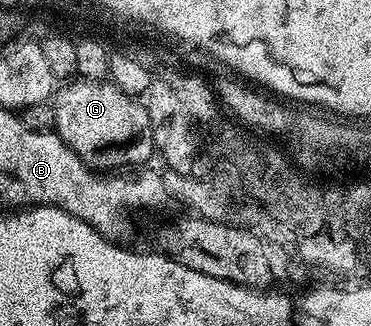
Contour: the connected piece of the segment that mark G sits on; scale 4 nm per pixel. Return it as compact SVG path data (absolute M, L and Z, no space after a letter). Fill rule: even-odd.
M80 77L78 80L68 81L58 87L53 98L53 105L55 107L54 133L59 135L59 139L65 145L73 148L73 152L77 152L77 156L86 166L92 168L135 168L140 164L150 163L147 161L150 160L151 154L153 158L156 153L153 128L146 105L136 95L121 92L121 88L117 88L110 80L92 80Z

